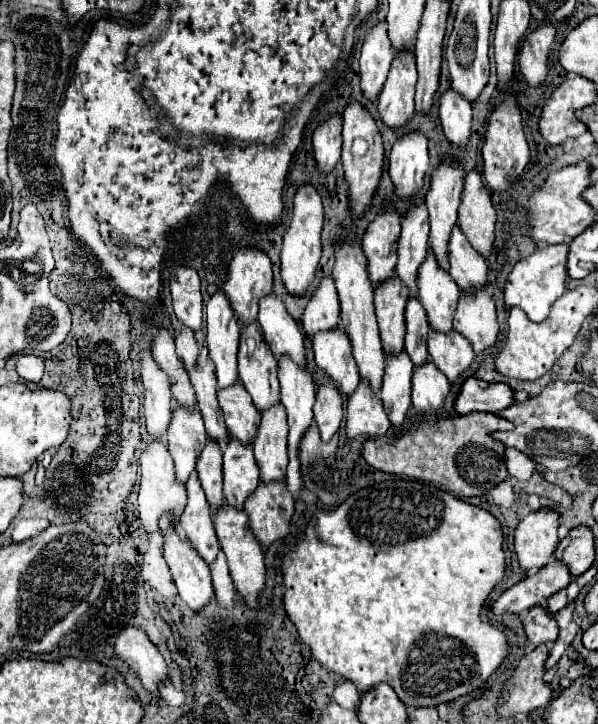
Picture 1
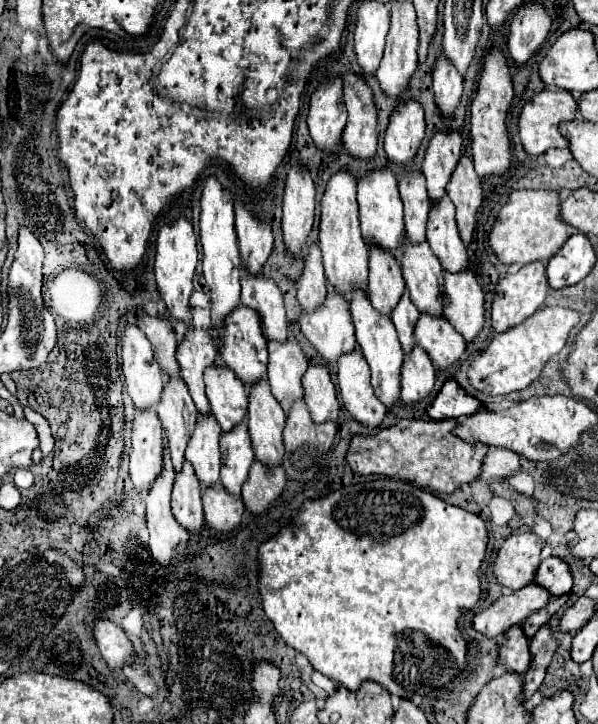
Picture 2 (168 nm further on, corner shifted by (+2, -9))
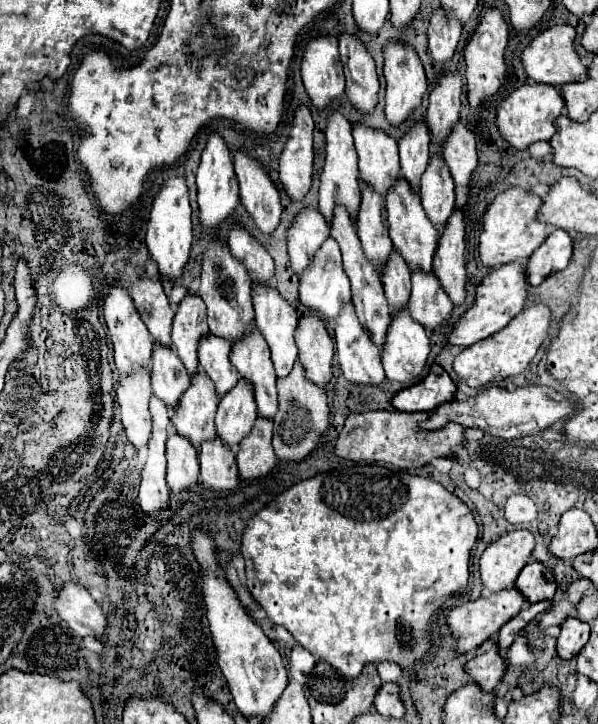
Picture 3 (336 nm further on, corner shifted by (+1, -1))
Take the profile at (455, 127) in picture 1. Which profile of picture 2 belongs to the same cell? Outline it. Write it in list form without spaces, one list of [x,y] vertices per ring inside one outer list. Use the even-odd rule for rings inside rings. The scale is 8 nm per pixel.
[[[443,54],[437,56],[435,68],[433,68],[433,90],[437,106],[445,116],[453,116],[453,110],[459,104],[459,98],[463,94],[463,76],[459,70],[445,58]]]

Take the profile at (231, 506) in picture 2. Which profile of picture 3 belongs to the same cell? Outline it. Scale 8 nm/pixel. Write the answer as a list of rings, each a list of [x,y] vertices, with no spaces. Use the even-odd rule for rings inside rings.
[[[218,438],[204,442],[200,450],[200,482],[212,492],[234,492],[238,488],[236,454],[222,448]]]

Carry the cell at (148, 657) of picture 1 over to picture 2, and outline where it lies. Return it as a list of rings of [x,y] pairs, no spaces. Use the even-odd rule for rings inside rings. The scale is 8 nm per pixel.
[[[107,618],[93,622],[93,638],[103,660],[111,670],[121,670],[127,658],[135,658],[133,646],[125,636],[125,632],[121,630],[121,626],[113,624]]]

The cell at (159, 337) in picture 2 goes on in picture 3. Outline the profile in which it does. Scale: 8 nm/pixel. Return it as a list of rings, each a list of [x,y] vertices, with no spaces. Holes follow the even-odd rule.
[[[140,278],[140,282],[130,286],[128,294],[134,300],[136,310],[144,320],[148,332],[154,336],[154,340],[172,348],[170,330],[172,330],[174,312],[168,304],[168,296],[164,292],[160,278],[152,278],[152,280]]]

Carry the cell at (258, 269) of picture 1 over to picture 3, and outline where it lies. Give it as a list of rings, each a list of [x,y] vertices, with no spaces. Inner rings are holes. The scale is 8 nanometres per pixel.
[[[248,154],[234,156],[234,170],[240,184],[240,200],[262,234],[272,234],[280,224],[282,204],[268,172]]]

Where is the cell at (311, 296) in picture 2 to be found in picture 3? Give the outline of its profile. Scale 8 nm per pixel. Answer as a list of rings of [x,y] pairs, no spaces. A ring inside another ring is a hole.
[[[302,210],[290,230],[288,230],[288,254],[290,254],[290,268],[302,276],[306,266],[312,262],[318,248],[330,236],[326,220],[318,210]]]

